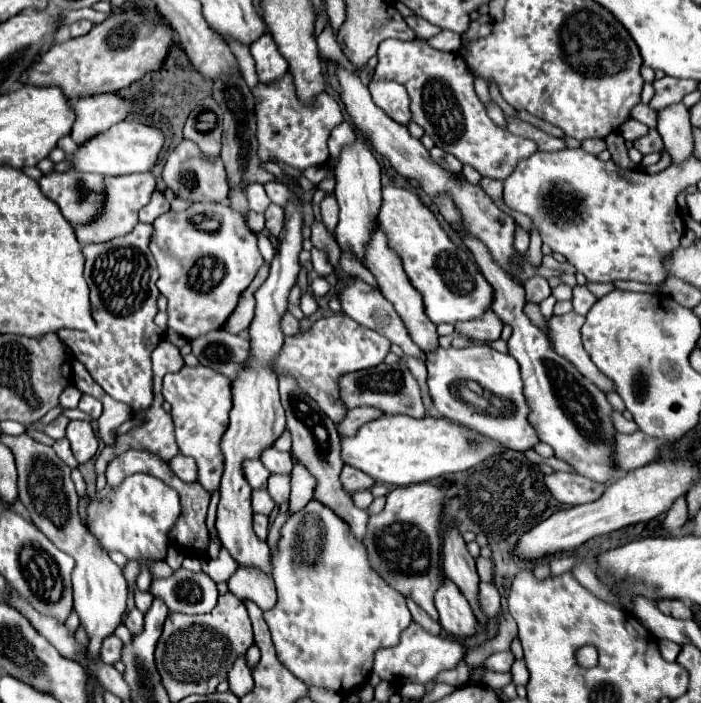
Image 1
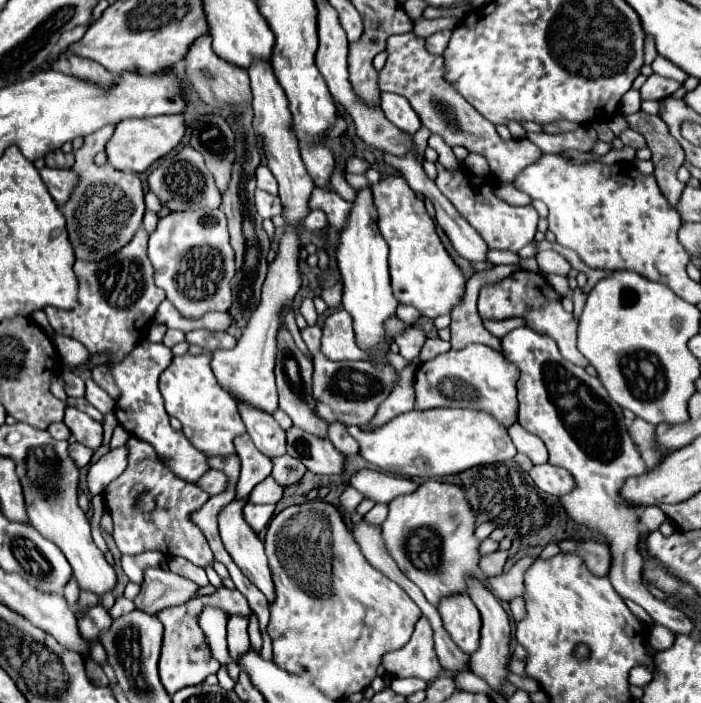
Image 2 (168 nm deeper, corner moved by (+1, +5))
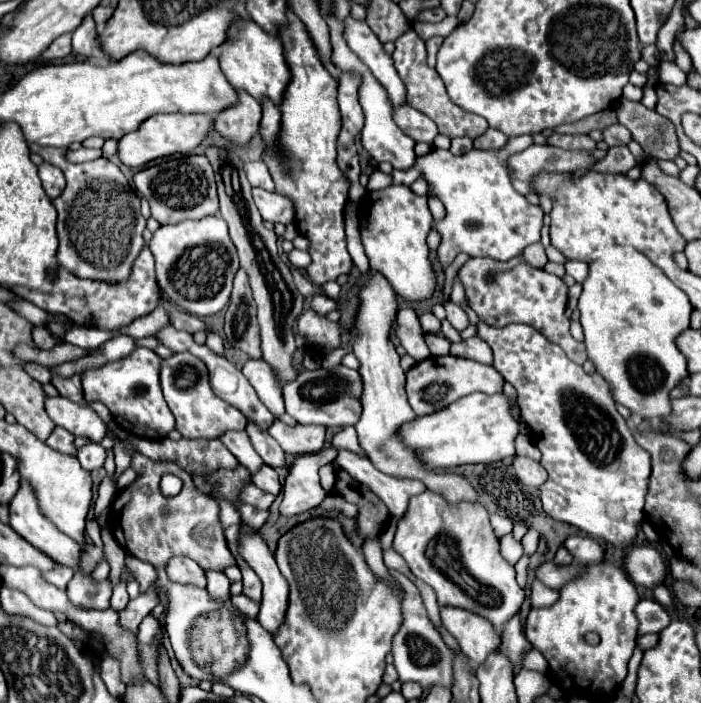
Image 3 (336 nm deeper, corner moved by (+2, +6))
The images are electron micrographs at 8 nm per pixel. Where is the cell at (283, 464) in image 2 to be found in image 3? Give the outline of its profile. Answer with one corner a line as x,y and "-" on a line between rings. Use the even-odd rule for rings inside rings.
248,419
248,425
246,425
246,433
256,449
256,453
262,457
262,461
270,467
282,467
286,463
286,457
280,449
280,445
262,429
258,429
258,425
254,425
250,419

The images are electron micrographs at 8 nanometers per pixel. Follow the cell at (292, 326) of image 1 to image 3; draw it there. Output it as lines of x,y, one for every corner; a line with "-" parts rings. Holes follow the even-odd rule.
338,365
334,369
316,369
316,371
300,371
296,381
284,385
284,401
286,413
294,417
302,425
324,425
324,427
346,427
354,425
362,413
362,379
360,373

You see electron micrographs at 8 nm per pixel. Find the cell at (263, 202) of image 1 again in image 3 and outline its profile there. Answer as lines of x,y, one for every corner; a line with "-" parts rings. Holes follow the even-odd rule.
256,187
252,189
252,197
264,221
282,223
282,225
288,225
290,221
294,221
294,205
284,195
270,193
266,189

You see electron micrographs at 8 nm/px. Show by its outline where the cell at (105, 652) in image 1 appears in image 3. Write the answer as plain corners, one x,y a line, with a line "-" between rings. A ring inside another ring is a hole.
76,571
72,581
68,583
66,593
68,593
68,599
78,607
108,609
110,595
112,595
112,583
110,583
110,579
94,581
90,575

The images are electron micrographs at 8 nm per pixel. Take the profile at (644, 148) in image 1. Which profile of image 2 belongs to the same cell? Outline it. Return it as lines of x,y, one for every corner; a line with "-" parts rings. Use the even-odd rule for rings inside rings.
627,128
627,130
623,130
623,132
621,132
621,140
623,140
623,144
625,144
625,146
631,146
631,148
635,148
635,150
639,150
639,148
645,148
645,146
647,146
645,138
643,138
639,132
631,130
631,128

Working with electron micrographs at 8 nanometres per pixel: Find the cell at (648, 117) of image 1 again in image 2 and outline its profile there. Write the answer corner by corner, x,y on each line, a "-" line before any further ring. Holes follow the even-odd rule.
629,90
623,100
621,100
621,112
627,116
627,114
635,114
641,110
641,96
639,96
639,90

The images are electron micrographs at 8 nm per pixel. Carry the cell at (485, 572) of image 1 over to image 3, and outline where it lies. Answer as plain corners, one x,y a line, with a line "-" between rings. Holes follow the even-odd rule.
524,555
518,563
516,563
516,573
518,573
518,585
520,587
526,587
526,581
528,581
528,563
530,563
530,557

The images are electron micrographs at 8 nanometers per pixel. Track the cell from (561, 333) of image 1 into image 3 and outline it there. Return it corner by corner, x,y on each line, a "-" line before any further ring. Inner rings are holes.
514,257
506,263
494,259
468,259
458,271
458,279
462,281
466,299
470,307
478,313
480,321
492,327
526,323
542,331
542,335
548,337
548,341
560,345
574,363
582,365
588,359
584,343
578,343
570,335
570,319
564,313
568,303
568,287
560,277
528,265
524,257
-
488,273
494,275
494,281
490,283
486,279

